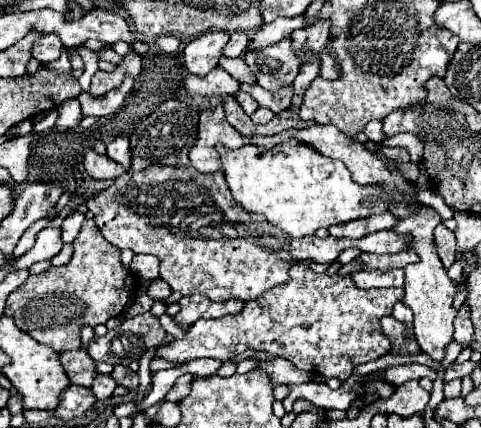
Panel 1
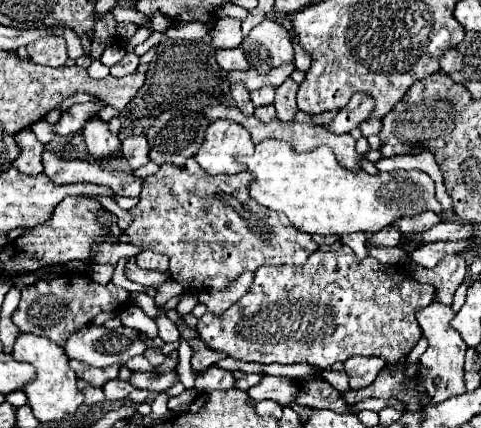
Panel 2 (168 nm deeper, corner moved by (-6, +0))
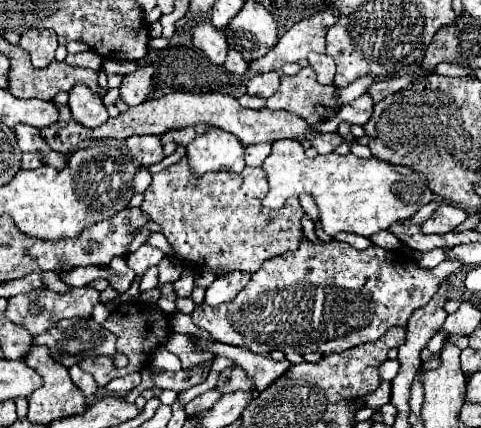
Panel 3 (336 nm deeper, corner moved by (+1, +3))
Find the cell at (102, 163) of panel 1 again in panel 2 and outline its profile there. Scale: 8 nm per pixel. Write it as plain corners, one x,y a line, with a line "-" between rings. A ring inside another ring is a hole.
93,118
91,122
85,124
83,138
87,144
87,152
93,156
93,160
97,160
101,164
109,162
111,158
117,158
117,154
121,150
119,138
109,132
107,122
101,122
97,118

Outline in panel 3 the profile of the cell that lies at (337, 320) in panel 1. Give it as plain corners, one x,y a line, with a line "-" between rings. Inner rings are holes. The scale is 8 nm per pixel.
300,239
300,247
296,251
288,251
288,255
276,255
276,259
268,259
252,275
248,285
230,301
220,307
208,307
208,303
196,305
192,311
192,321
200,327
210,331
220,343
248,347
252,353
268,355
276,349
282,353
340,353
352,349
356,345
378,341
384,333
394,325
404,325
412,311
424,307
434,293
438,291
440,283
454,275
462,263
456,259
442,261
434,269
424,269
414,263
414,259
400,257
398,251
386,251
382,247
368,247
358,251
348,243
328,241
328,243
314,243
310,239

